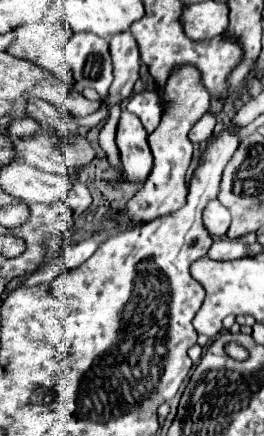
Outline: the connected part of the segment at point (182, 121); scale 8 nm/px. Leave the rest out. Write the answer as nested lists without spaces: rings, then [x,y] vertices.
[[[180,66],[176,70],[176,74],[172,74],[170,80],[166,82],[164,96],[166,96],[164,100],[166,100],[168,110],[164,110],[160,126],[148,138],[152,154],[154,154],[154,168],[152,168],[148,180],[138,188],[134,198],[128,200],[128,204],[120,210],[120,216],[116,216],[116,220],[112,220],[112,224],[108,228],[92,234],[90,238],[86,238],[86,240],[78,242],[76,246],[72,246],[70,250],[66,250],[66,254],[64,254],[66,268],[76,268],[76,266],[84,264],[84,260],[88,260],[96,252],[96,248],[110,236],[126,232],[126,230],[134,230],[136,226],[152,222],[158,216],[172,214],[186,204],[186,196],[188,196],[186,170],[192,160],[192,142],[188,140],[188,130],[210,108],[210,94],[200,84],[200,72],[196,68]]]

